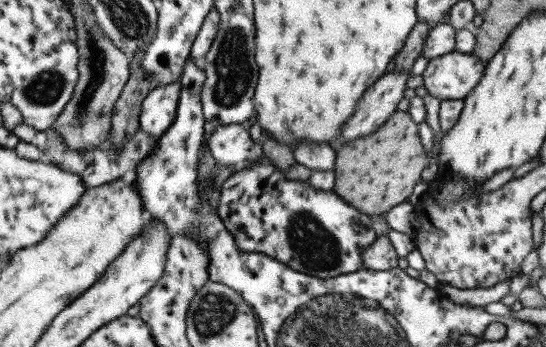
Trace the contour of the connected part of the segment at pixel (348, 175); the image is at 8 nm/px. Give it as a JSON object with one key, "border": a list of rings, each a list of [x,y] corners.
{"border":[[[394,110],[383,123],[370,136],[346,142],[336,152],[334,160],[333,193],[369,217],[382,215],[405,202],[427,163],[426,153],[418,138],[417,124],[410,120],[406,111]]]}

